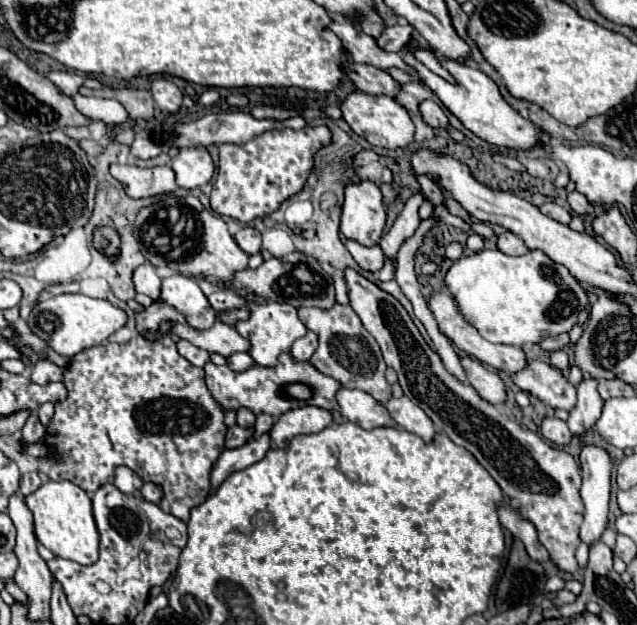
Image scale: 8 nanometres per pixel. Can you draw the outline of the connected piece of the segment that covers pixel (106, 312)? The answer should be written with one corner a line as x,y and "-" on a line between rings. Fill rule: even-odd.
54,295
40,301
30,317
28,325
32,333
44,339
58,355
74,357
76,353
106,343
106,339
126,325
126,313
120,307
114,307
106,299
94,299
88,295

